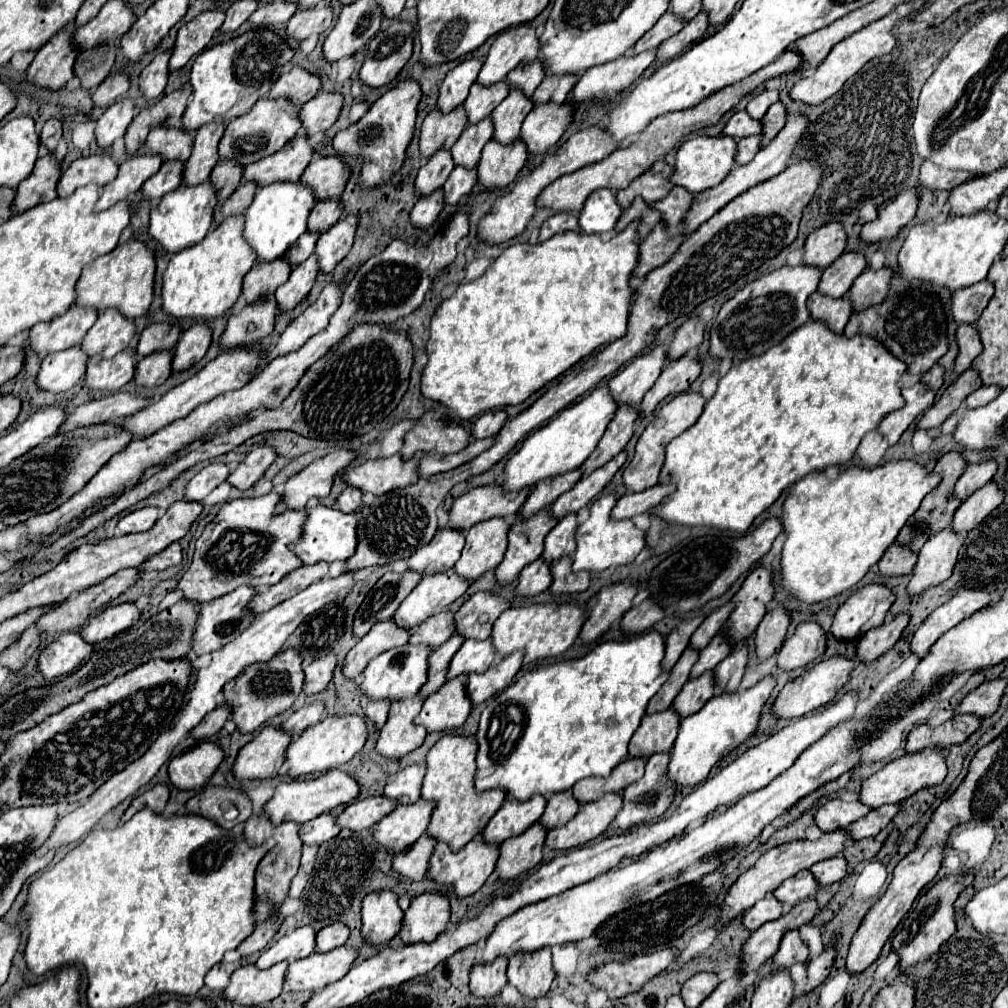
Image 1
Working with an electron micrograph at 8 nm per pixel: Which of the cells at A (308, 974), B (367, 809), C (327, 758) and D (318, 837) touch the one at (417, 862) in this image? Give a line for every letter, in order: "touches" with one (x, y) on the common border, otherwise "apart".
A: apart
B: apart
C: apart
D: apart

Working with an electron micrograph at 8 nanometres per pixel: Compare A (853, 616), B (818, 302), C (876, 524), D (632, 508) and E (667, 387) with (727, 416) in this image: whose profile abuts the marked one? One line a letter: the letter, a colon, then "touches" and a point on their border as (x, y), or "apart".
A: apart
B: touches (828, 325)
C: touches (806, 475)
D: touches (667, 495)
E: apart

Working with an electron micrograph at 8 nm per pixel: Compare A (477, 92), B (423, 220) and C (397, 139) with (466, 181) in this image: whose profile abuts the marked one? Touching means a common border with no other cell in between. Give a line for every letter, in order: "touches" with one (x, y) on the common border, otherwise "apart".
A: apart
B: touches (443, 195)
C: apart

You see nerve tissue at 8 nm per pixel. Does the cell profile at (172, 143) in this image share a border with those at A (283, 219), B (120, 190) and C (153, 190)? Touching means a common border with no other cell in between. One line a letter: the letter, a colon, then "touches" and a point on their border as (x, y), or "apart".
A: apart
B: touches (156, 153)
C: touches (174, 160)

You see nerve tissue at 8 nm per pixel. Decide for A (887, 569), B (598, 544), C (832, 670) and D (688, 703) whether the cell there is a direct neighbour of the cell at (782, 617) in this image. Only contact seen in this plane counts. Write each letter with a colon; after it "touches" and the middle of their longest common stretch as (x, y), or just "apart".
A: apart
B: apart
C: apart
D: apart

